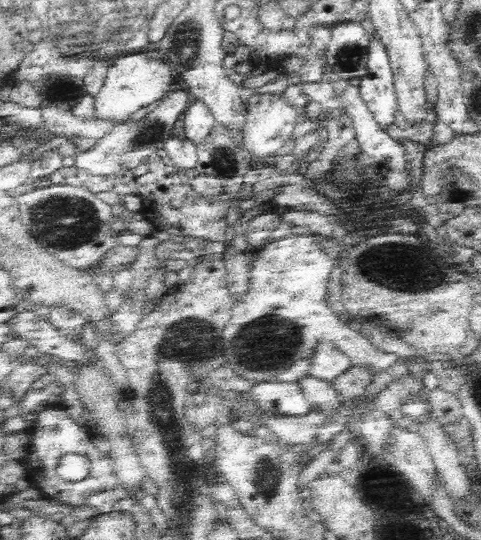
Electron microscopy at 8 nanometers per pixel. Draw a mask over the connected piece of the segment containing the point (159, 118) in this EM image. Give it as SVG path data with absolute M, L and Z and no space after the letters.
M178 86L176 91L165 97L163 104L149 112L144 118L134 122L130 120L116 122L110 133L105 137L98 138L92 149L76 153L76 167L84 169L96 179L98 179L98 175L101 177L102 175L114 175L115 179L126 177L136 167L148 163L150 156L154 155L158 149L164 149L166 141L173 137L171 130L174 122L178 115L186 109L190 100L191 97L186 93L186 90Z

